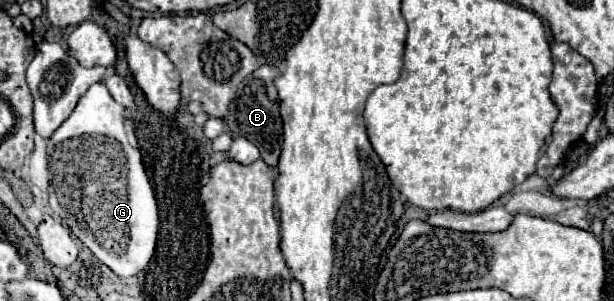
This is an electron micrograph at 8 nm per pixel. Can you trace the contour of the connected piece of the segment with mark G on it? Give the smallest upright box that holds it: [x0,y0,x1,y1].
[48,82,158,278]

